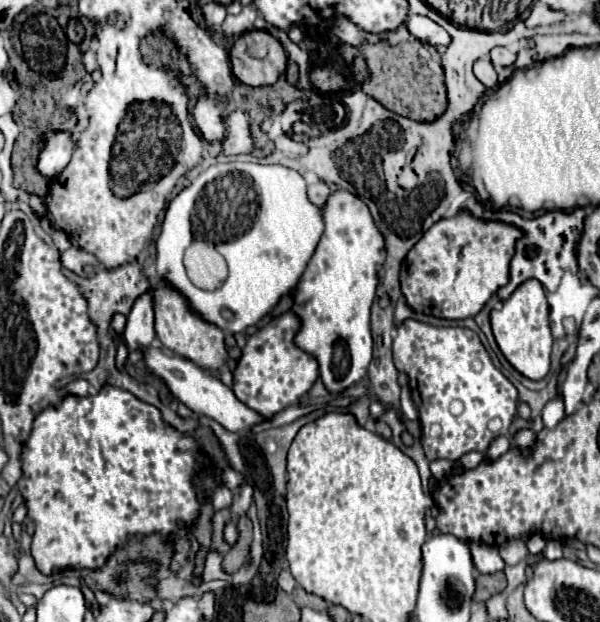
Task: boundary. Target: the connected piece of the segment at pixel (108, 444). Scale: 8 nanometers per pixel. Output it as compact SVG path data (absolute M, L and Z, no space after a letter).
M107 384L102 388L102 394L85 396L85 398L67 396L59 404L59 408L47 408L41 414L37 414L37 418L33 422L31 436L27 438L27 444L23 444L23 452L21 452L22 476L21 480L17 482L17 489L21 492L23 500L25 500L27 516L35 524L35 534L33 534L33 542L31 542L31 556L33 556L35 566L39 568L39 572L49 576L49 574L61 572L65 568L95 568L95 570L99 570L99 568L105 566L109 554L115 548L119 548L123 542L129 542L131 538L143 538L147 534L159 532L159 534L163 534L165 542L171 542L175 546L173 558L171 558L171 572L177 574L183 568L185 556L187 556L189 546L191 546L193 526L195 526L195 522L201 514L201 502L197 498L197 488L193 484L193 478L201 470L199 460L203 460L203 452L199 450L199 444L195 442L193 436L187 436L187 434L179 432L177 428L165 424L155 406L141 402L139 398L135 398L131 392L127 392L123 388Z

